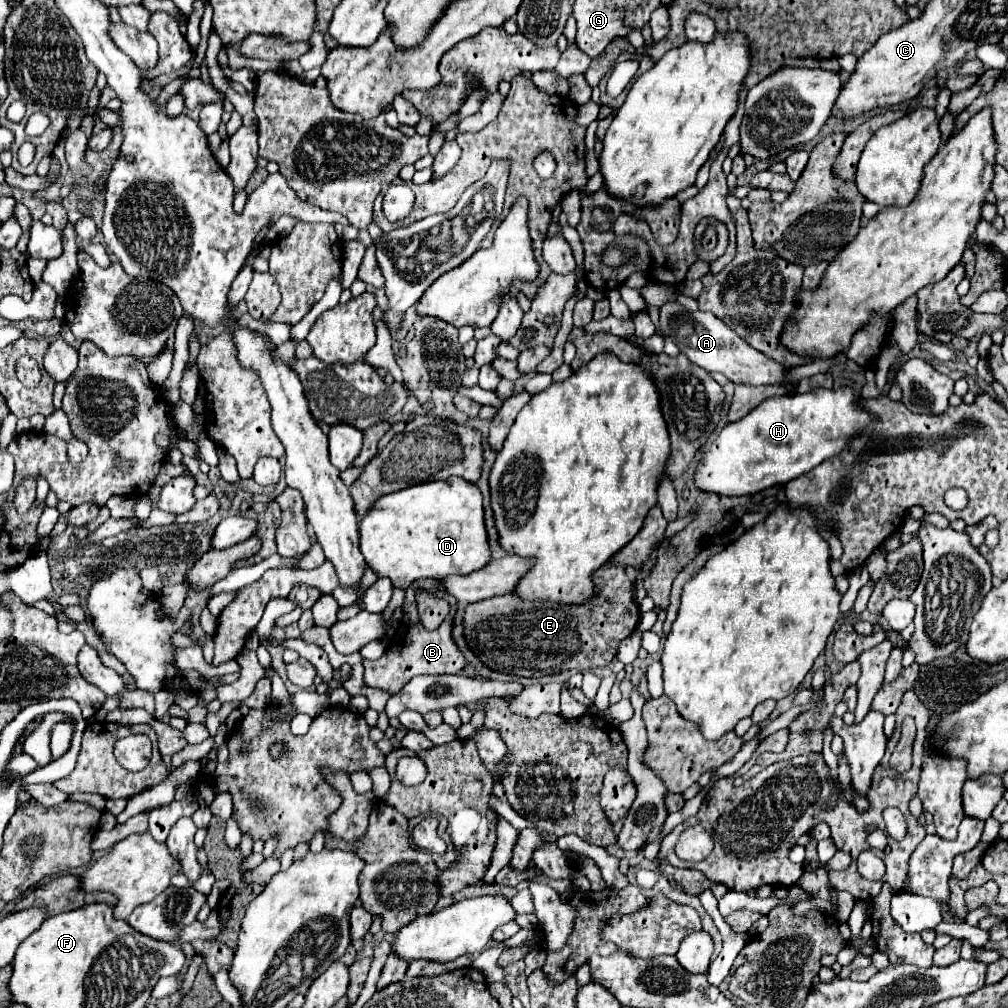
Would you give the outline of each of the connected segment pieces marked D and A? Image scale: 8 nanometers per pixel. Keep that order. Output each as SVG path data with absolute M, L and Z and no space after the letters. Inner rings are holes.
M447 478L447 480L433 480L433 482L423 482L423 484L415 484L409 486L405 490L387 494L383 498L379 498L373 508L363 516L361 520L361 552L365 556L365 562L379 574L379 576L387 576L391 578L393 586L399 588L407 588L413 580L419 578L445 578L445 576L453 576L453 574L471 574L475 570L481 570L483 566L487 566L491 562L491 548L489 548L489 540L487 540L487 530L485 530L485 522L483 522L483 494L477 488L477 484L467 482L463 478Z
M667 302L659 310L659 328L661 334L671 336L673 342L679 346L679 350L697 366L709 370L709 372L721 372L735 384L777 384L785 382L783 374L785 368L781 368L773 358L767 358L749 342L733 334L725 322L719 318L713 318L709 312L689 312L679 302Z

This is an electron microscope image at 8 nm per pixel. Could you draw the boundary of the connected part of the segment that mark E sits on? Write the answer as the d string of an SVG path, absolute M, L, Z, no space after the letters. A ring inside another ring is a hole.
M601 566L593 572L593 584L593 596L583 604L575 604L577 608L561 606L559 602L549 600L529 602L519 598L515 592L469 604L465 610L465 638L487 666L525 678L541 678L547 674L559 674L567 670L585 672L595 666L607 666L617 654L617 642L637 628L639 606L631 596L633 584L629 582L623 566Z

